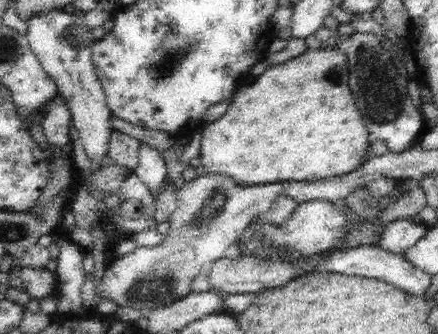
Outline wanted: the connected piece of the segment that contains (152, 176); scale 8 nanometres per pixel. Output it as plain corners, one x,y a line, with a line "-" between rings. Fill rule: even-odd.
145,143
140,144
138,150
138,164
137,168
135,168
135,173
139,179
145,183
145,186
149,188
149,194
155,194
155,192
158,192
159,196
169,184
169,181
165,184
166,164
163,155
161,155
161,151
149,145
145,145

